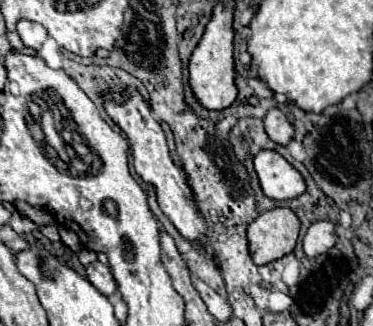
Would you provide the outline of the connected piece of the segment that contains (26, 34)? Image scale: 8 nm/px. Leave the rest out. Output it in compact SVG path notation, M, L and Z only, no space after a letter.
M18 20L16 30L18 30L22 42L26 46L34 48L34 50L40 50L42 44L44 44L44 40L48 38L46 28L42 24L38 24L38 22L32 22L32 20Z

